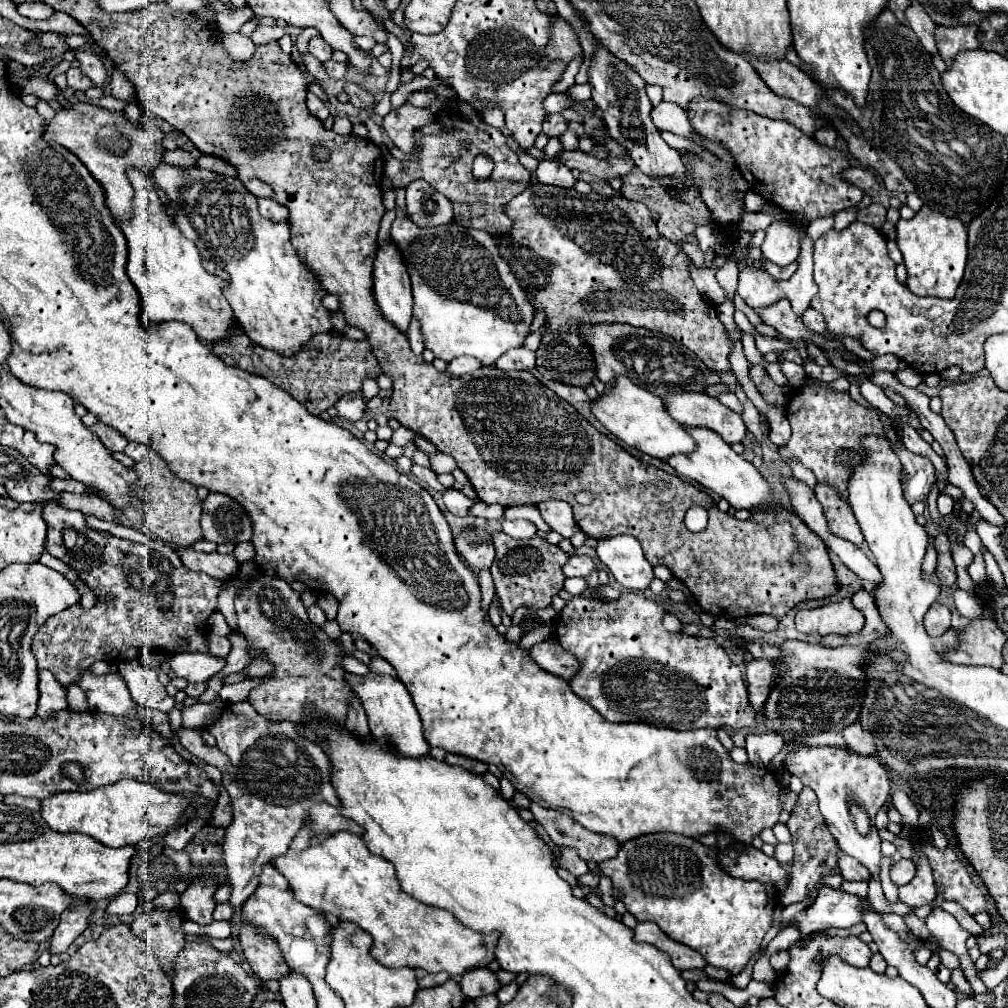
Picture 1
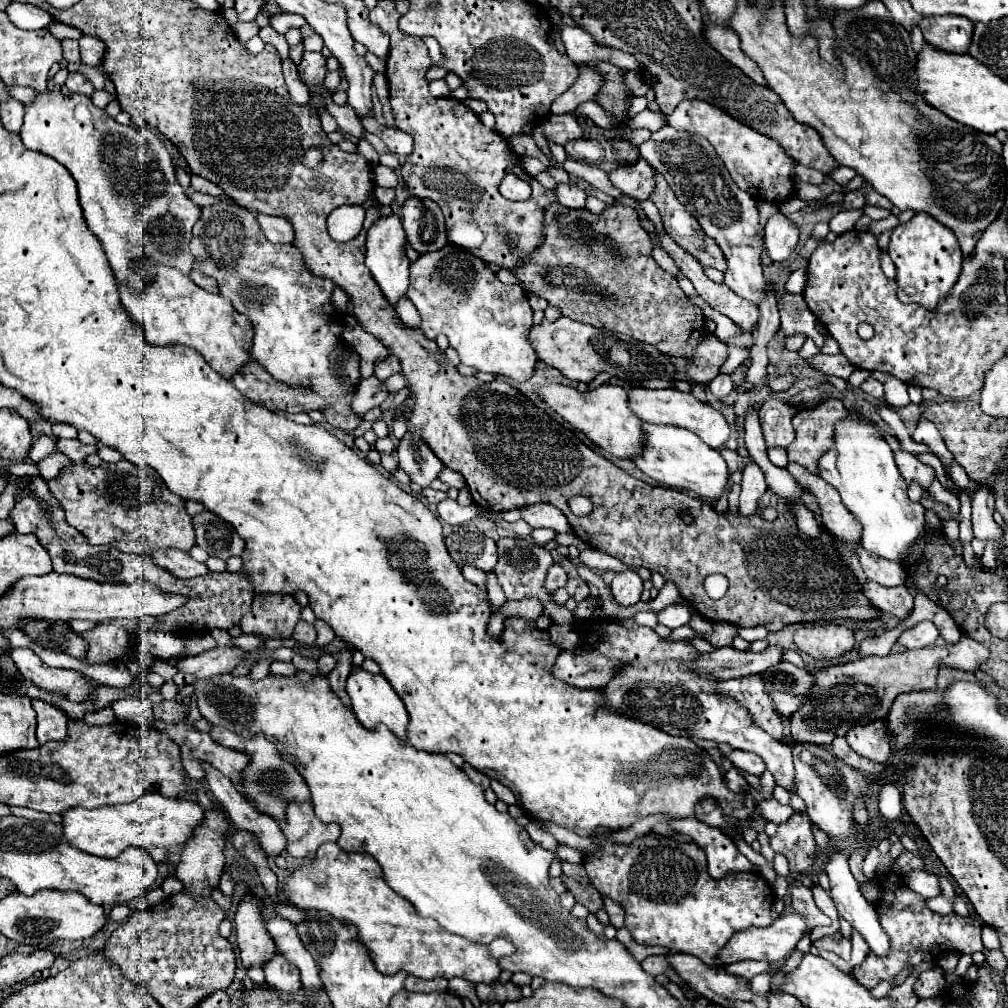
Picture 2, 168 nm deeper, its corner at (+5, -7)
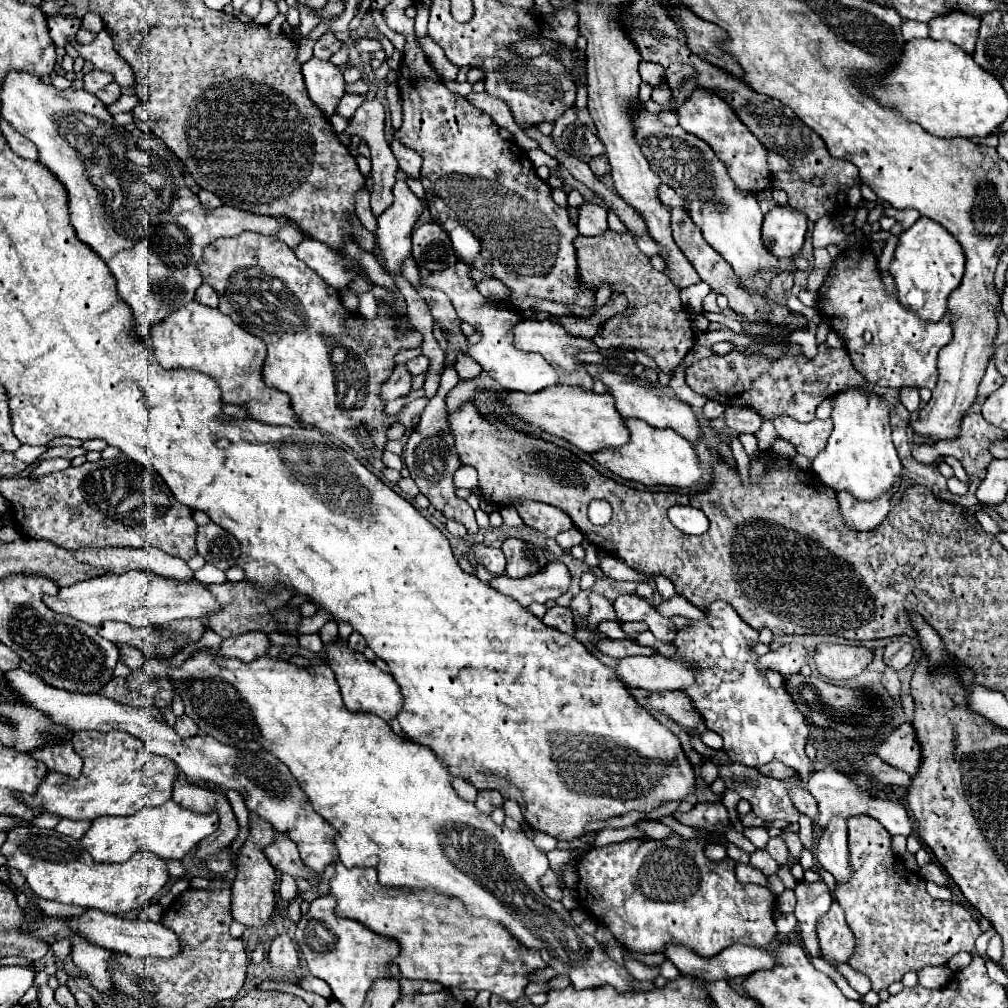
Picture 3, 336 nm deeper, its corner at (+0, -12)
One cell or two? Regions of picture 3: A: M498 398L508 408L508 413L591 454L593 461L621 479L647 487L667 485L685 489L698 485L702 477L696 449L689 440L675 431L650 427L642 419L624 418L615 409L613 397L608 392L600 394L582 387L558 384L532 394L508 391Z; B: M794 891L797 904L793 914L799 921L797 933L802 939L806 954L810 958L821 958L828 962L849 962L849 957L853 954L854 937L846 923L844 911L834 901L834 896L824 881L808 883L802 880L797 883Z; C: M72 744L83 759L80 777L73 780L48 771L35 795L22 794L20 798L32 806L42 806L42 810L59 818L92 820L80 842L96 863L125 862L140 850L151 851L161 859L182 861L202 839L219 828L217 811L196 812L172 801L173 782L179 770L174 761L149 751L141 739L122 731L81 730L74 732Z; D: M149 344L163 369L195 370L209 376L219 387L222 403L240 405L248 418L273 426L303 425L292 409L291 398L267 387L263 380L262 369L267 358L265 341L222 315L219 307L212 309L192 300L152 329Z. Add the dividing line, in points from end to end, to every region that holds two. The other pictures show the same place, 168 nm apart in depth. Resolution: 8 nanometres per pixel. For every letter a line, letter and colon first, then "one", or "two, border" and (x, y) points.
A: two, border (624, 418), (628, 441), (621, 446), (607, 447), (591, 454)
B: two, border (833, 899), (828, 909), (816, 921), (815, 925), (821, 954), (825, 958)
C: two, border (171, 800), (156, 806), (140, 808), (133, 814), (104, 815), (92, 820)
D: one

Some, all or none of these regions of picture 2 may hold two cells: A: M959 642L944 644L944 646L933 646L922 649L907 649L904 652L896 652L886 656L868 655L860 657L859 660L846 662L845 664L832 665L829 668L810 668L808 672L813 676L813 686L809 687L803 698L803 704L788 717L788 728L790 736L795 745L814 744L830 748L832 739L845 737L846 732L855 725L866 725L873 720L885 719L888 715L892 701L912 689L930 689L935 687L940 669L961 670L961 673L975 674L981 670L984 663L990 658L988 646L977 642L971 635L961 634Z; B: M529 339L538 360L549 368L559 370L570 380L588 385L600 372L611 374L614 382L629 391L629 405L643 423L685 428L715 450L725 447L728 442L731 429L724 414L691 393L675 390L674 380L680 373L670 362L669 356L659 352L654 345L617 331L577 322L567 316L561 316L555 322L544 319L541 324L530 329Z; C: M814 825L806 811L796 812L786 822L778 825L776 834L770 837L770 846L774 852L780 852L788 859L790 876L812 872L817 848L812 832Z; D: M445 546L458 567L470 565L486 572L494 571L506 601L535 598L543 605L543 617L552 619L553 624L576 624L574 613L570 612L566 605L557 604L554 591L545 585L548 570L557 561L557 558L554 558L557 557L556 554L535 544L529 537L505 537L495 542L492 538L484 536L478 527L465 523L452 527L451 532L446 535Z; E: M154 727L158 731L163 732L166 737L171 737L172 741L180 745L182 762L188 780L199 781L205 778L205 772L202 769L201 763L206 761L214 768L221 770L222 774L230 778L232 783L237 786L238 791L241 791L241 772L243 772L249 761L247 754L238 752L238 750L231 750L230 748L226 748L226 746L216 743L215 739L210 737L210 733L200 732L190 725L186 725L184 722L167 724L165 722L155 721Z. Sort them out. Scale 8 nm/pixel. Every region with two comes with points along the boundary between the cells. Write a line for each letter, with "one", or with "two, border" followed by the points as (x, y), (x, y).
A: one
B: two, border (673, 388), (633, 387), (629, 391)
C: one
D: two, border (496, 542), (497, 562), (492, 568), (493, 570)
E: one

